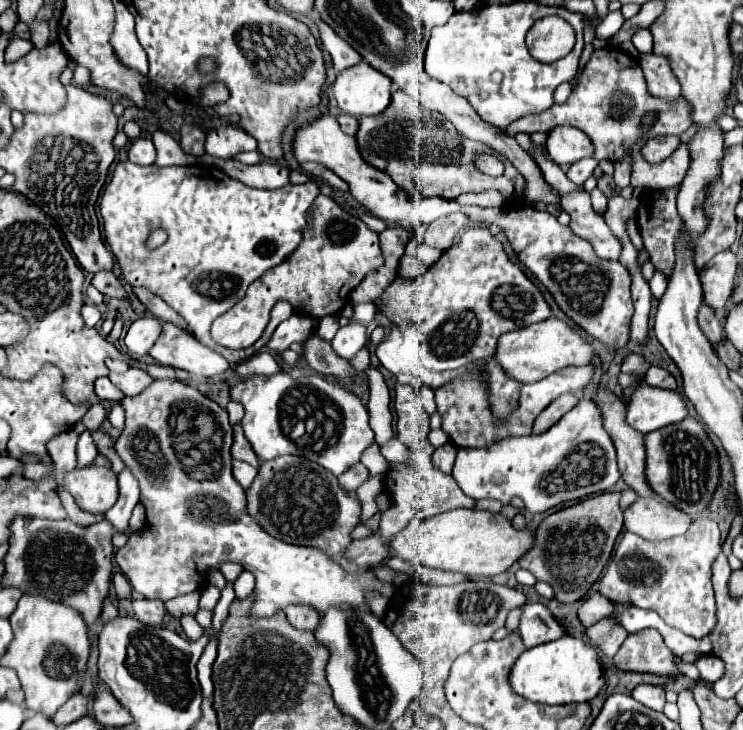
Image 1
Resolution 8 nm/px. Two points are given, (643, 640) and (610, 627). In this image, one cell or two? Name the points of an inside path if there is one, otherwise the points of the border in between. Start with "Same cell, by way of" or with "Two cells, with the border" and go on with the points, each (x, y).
Two cells, with the border (612, 659), (614, 658), (614, 655), (618, 652), (618, 649), (620, 649), (620, 647), (622, 646), (622, 643), (624, 643), (624, 641), (631, 634)

